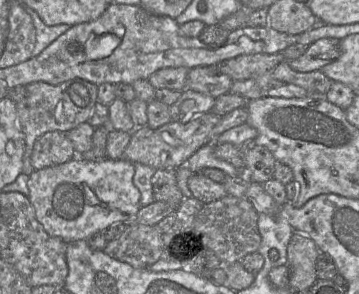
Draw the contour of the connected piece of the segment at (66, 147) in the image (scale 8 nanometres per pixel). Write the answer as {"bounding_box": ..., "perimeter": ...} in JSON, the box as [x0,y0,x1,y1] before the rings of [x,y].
{"bounding_box":[31,131,79,170],"perimeter":[[[60,131],[47,132],[34,144],[31,164],[34,170],[64,164],[79,156],[67,133]]]}

